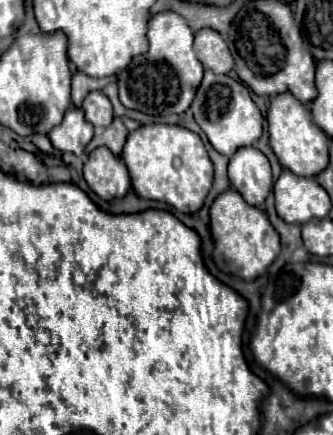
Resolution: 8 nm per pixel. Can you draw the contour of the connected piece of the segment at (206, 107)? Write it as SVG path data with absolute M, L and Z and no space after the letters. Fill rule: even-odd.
M206 70L204 80L198 88L198 94L196 94L190 110L194 112L196 124L204 130L204 134L208 136L214 150L224 154L226 158L232 158L238 148L252 146L262 136L264 118L262 118L260 110L256 108L252 96L250 96L250 90L228 74L220 76L220 74L214 74L212 70Z

